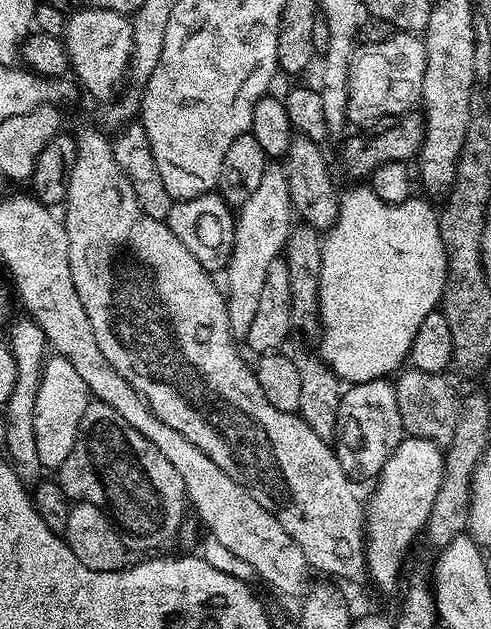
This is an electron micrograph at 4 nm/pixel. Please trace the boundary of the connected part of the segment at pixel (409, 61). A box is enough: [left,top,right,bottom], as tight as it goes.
[346,33,426,124]

